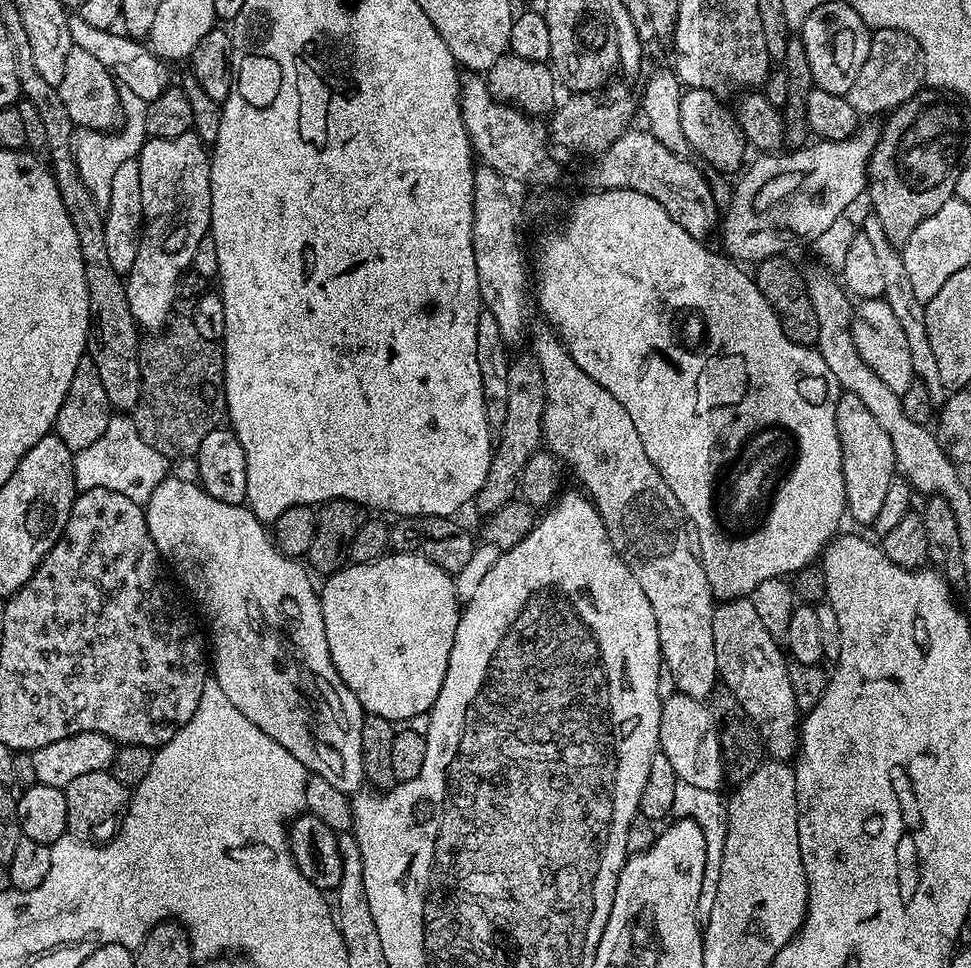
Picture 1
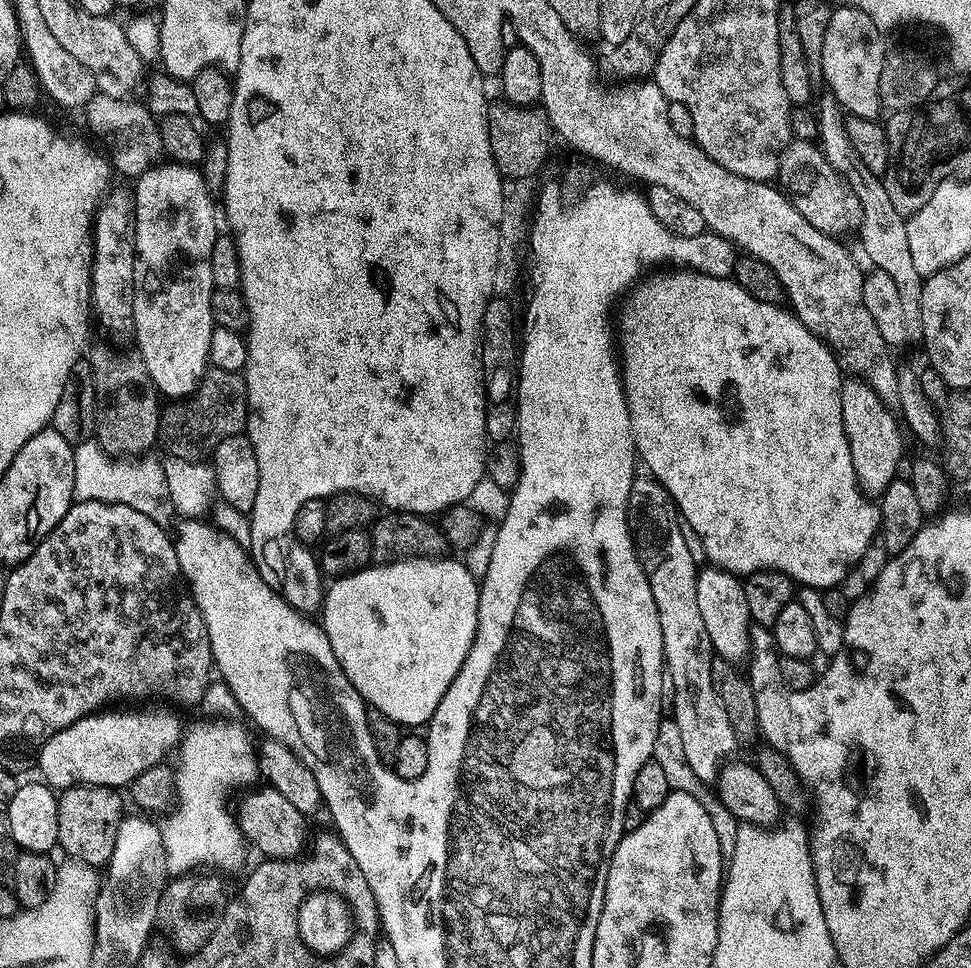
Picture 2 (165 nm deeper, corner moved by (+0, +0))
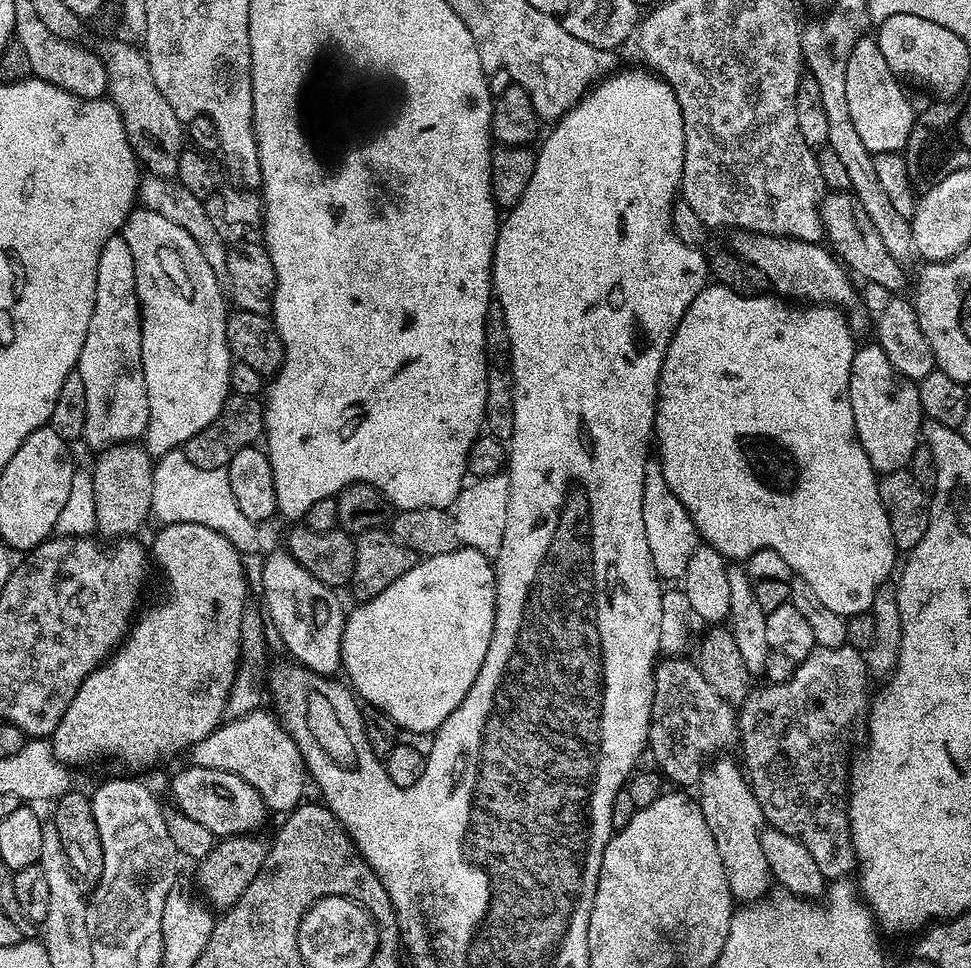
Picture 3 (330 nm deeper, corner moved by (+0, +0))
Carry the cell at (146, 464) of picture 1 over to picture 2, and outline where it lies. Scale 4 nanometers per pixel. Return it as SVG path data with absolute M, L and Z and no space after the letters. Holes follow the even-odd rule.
M85 438L75 445L72 495L76 500L130 506L138 510L138 514L146 514L146 518L165 526L171 525L172 516L177 515L166 484L164 465L159 459L156 461L152 454L144 454L139 458L117 458L111 456L94 438Z

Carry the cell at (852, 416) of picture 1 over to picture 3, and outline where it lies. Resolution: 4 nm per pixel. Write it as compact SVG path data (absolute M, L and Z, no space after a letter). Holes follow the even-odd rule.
M861 343L850 362L848 393L850 394L850 406L854 410L856 437L862 450L866 450L866 458L870 458L872 469L878 474L907 469L911 465L914 450L921 447L922 421L925 419L924 411L920 408L920 390L917 381L898 374L898 370L890 366L890 358L886 358L886 350L882 350L879 344Z

